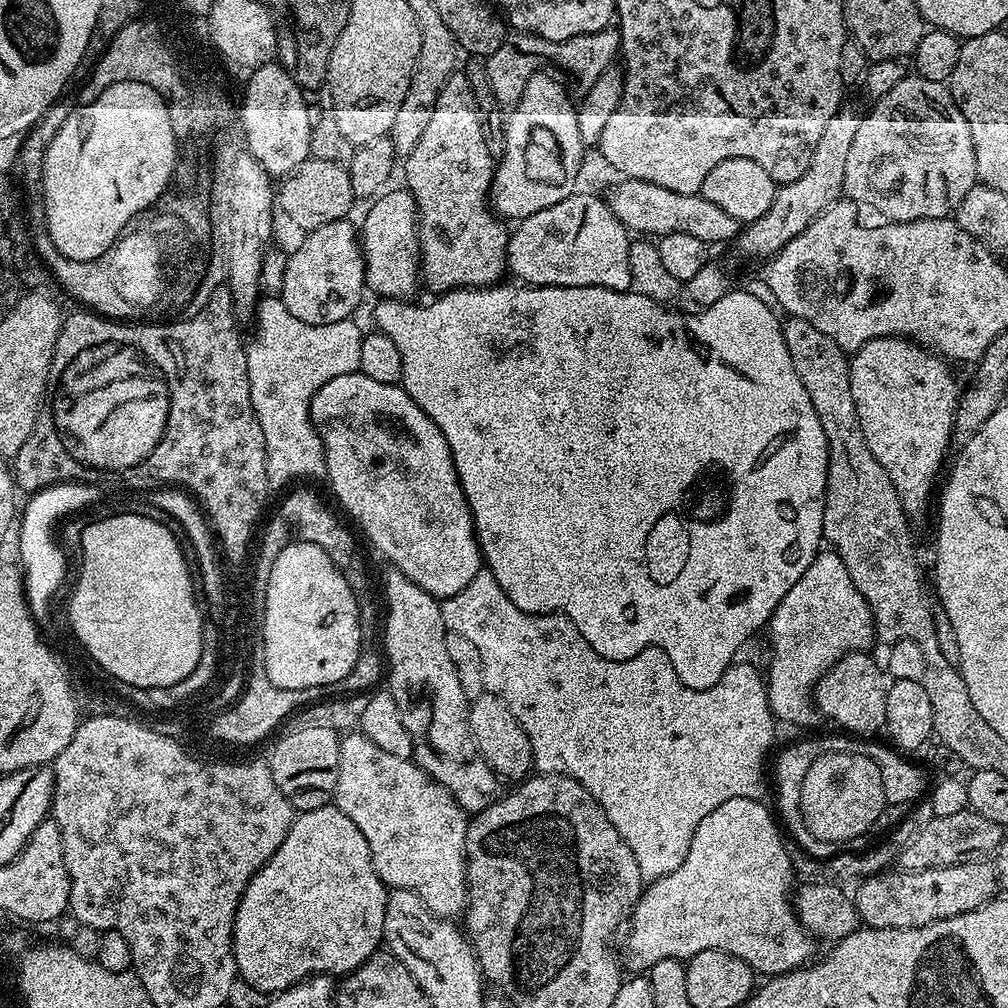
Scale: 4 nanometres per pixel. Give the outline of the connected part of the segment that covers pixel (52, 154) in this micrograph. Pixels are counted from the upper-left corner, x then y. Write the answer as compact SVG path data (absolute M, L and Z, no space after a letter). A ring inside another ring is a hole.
M114 82L114 86L95 93L89 104L84 104L81 108L74 109L73 112L71 109L65 115L59 130L54 134L54 138L44 155L44 165L42 166L41 186L44 194L46 222L48 223L49 236L53 239L54 245L61 251L62 255L70 259L88 261L106 254L106 250L111 248L112 243L120 237L120 232L126 226L126 222L130 222L130 218L139 216L142 210L152 207L155 200L168 189L172 182L172 176L176 173L177 159L178 141L170 124L170 110L166 106L162 94L158 94L158 90L150 90L148 84L142 82Z

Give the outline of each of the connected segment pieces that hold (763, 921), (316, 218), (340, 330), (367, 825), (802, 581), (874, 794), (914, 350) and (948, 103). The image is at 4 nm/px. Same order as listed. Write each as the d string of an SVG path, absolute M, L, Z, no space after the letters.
M730 798L698 822L686 862L682 862L678 870L651 881L641 891L638 902L627 917L628 937L624 940L624 952L633 973L643 973L654 962L662 962L666 958L687 962L694 954L702 954L702 950L734 954L745 960L753 973L760 975L761 972L764 978L793 972L813 959L813 937L800 925L792 897L792 852L784 845L785 837L777 817L770 808L769 812L760 800Z
M307 159L295 172L283 177L278 184L278 208L285 212L305 233L326 222L343 220L354 205L347 167L334 162Z
M279 298L261 299L255 320L260 333L246 344L250 398L266 438L268 484L276 490L299 476L325 475L322 438L312 425L312 399L330 378L359 372L364 336L352 318L326 326L298 322Z
M349 731L340 741L334 804L342 814L346 814L346 818L350 818L350 822L354 822L354 826L358 826L358 830L362 830L374 870L385 886L389 889L405 888L418 894L435 916L456 918L463 913L468 902L464 851L469 813L459 808L449 792L431 780L409 757L386 754L382 746L374 746L363 732Z
M821 550L810 562L806 574L790 586L786 598L772 611L768 619L766 633L768 644L772 647L772 657L766 668L766 683L768 685L768 705L772 707L773 717L777 721L785 720L788 724L808 724L812 715L817 715L818 709L814 703L816 683L828 675L839 660L851 652L868 652L876 640L876 628L870 606L862 594L854 586L854 578L850 578L850 570L842 562L837 552Z
M827 752L813 760L802 778L802 818L809 837L824 844L844 844L864 836L886 809L884 779L866 754Z
M905 337L872 339L853 353L849 361L851 397L854 398L863 437L875 460L886 470L905 514L910 518L922 515L927 510L928 503L931 500L933 503L932 487L936 484L948 446L952 444L953 420L956 417L960 385L958 386L947 366L950 367L939 355Z
M909 74L871 106L868 116L867 112L861 115L858 134L854 134L854 143L850 145L850 154L846 158L844 196L861 205L869 204L874 211L884 215L881 217L885 221L897 224L951 217L962 198L966 198L978 183L970 122L966 122L951 91L941 81Z

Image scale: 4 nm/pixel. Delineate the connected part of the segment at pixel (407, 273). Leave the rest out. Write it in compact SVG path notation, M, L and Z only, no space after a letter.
M403 187L385 191L371 201L368 213L362 224L362 247L364 249L364 278L369 289L377 292L377 297L403 300L411 297L411 292L418 288L420 270L420 238L418 235L418 213L412 193Z

